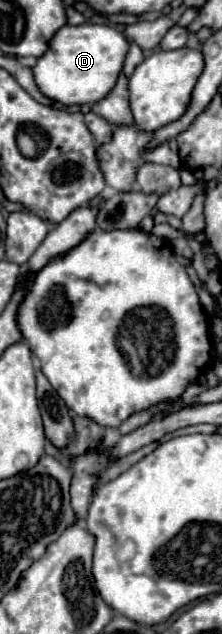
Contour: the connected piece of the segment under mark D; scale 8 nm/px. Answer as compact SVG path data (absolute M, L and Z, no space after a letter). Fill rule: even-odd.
M95 23L63 25L49 41L47 53L39 57L33 67L35 83L45 97L59 101L63 105L91 105L105 97L109 89L113 89L123 69L127 49L127 37L113 27Z

